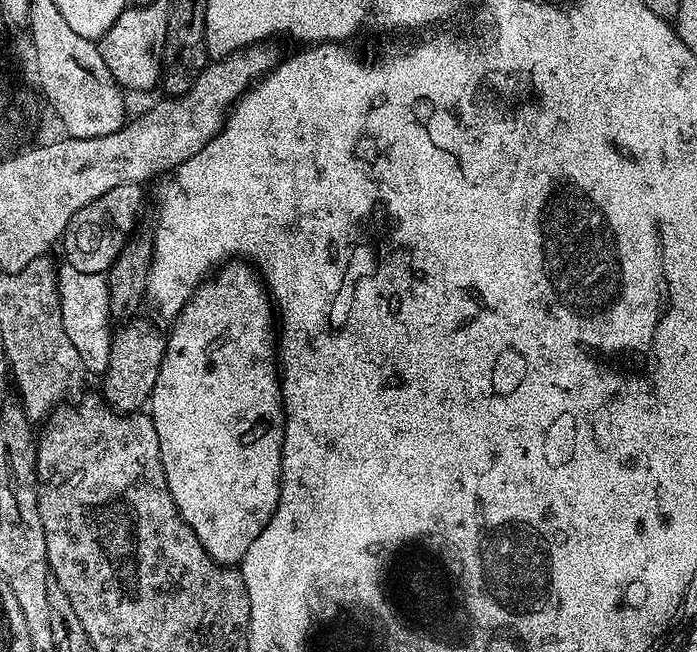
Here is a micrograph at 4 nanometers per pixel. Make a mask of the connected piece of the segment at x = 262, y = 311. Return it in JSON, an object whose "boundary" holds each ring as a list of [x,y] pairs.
{"boundary":[[[240,272],[237,276],[224,276],[221,280],[215,280],[215,278],[209,278],[204,281],[203,284],[197,288],[193,294],[191,300],[185,304],[184,309],[180,311],[179,316],[175,317],[174,323],[176,324],[172,328],[172,333],[167,333],[166,343],[164,346],[164,357],[162,358],[162,366],[158,370],[158,378],[156,379],[156,385],[152,391],[150,397],[150,413],[154,426],[158,430],[158,442],[160,443],[160,457],[162,458],[162,470],[164,471],[164,477],[168,483],[168,489],[172,495],[172,500],[176,503],[176,509],[180,511],[180,516],[184,519],[184,523],[190,526],[190,530],[198,538],[200,545],[208,551],[209,556],[221,566],[236,566],[239,565],[240,560],[246,554],[246,550],[250,550],[250,542],[254,542],[254,538],[258,534],[262,534],[262,530],[270,522],[270,518],[274,514],[274,510],[278,506],[280,501],[280,455],[282,454],[282,446],[284,445],[284,402],[280,398],[280,381],[278,379],[277,369],[274,367],[274,308],[267,299],[266,301],[260,297],[261,285],[252,276],[247,276],[246,273]]]}

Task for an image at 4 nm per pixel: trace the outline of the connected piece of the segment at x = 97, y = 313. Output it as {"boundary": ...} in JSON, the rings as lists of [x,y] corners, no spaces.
{"boundary":[[[64,262],[56,273],[56,293],[60,299],[60,317],[66,330],[66,338],[74,342],[74,350],[82,358],[85,368],[100,374],[108,368],[108,352],[112,348],[114,329],[108,325],[108,282],[101,274],[82,274]]]}

